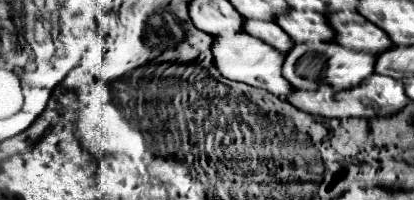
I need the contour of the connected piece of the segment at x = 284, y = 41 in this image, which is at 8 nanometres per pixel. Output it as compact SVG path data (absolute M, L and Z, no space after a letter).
M243 17L243 29L249 35L255 35L257 39L263 39L265 43L269 43L271 47L275 47L277 51L281 51L283 55L291 49L291 37L275 23L271 21L257 21L257 19L247 19Z

